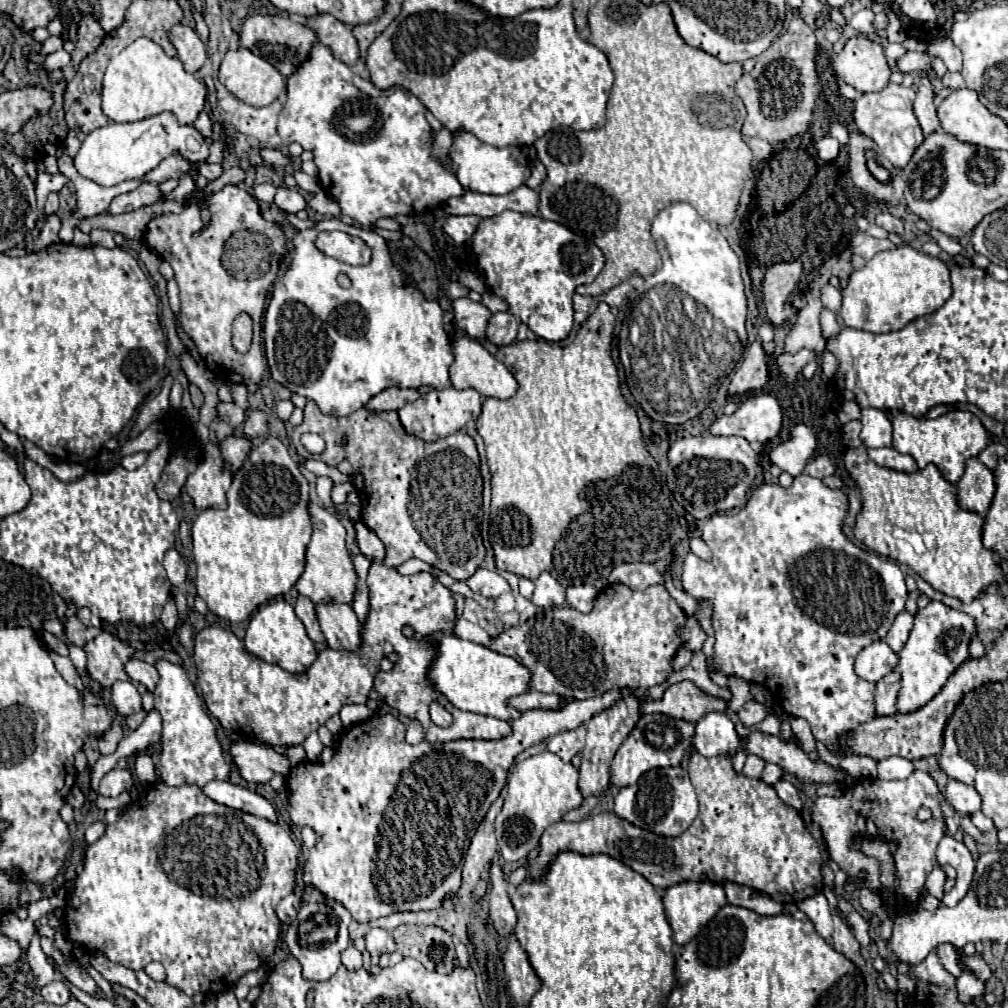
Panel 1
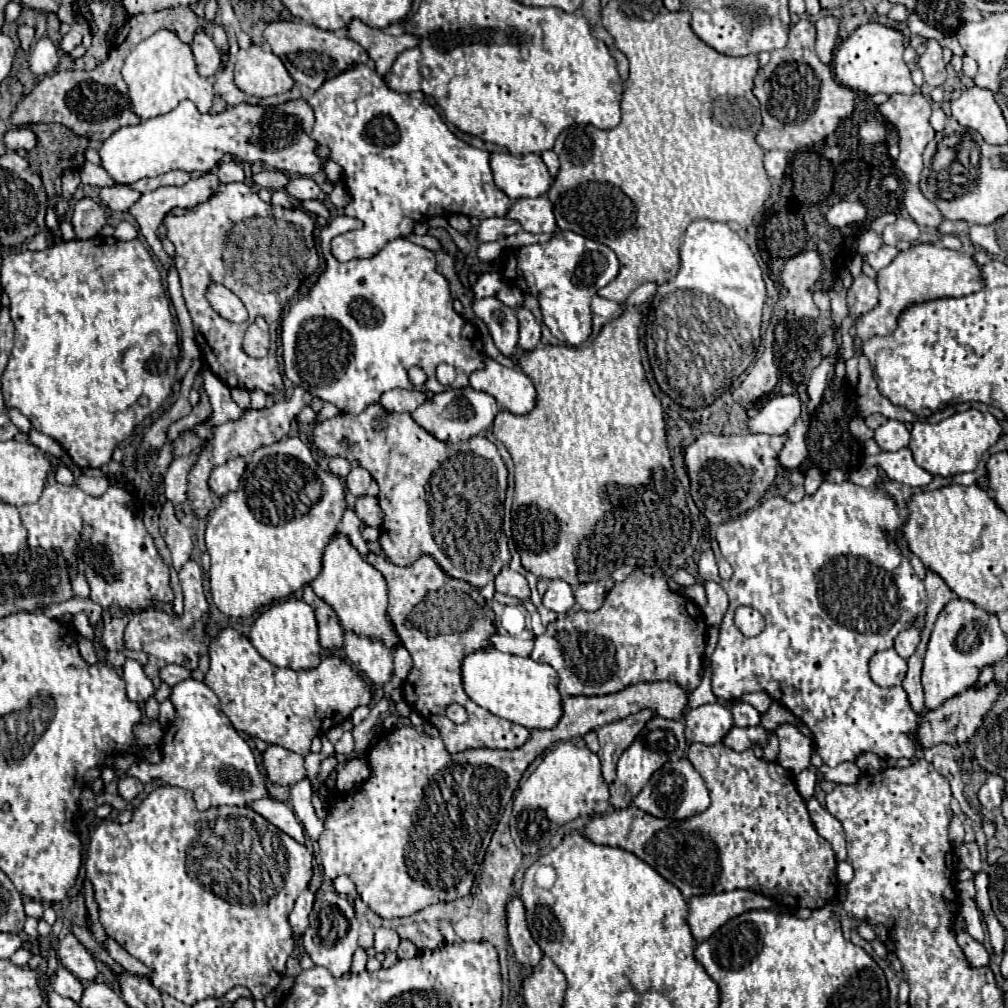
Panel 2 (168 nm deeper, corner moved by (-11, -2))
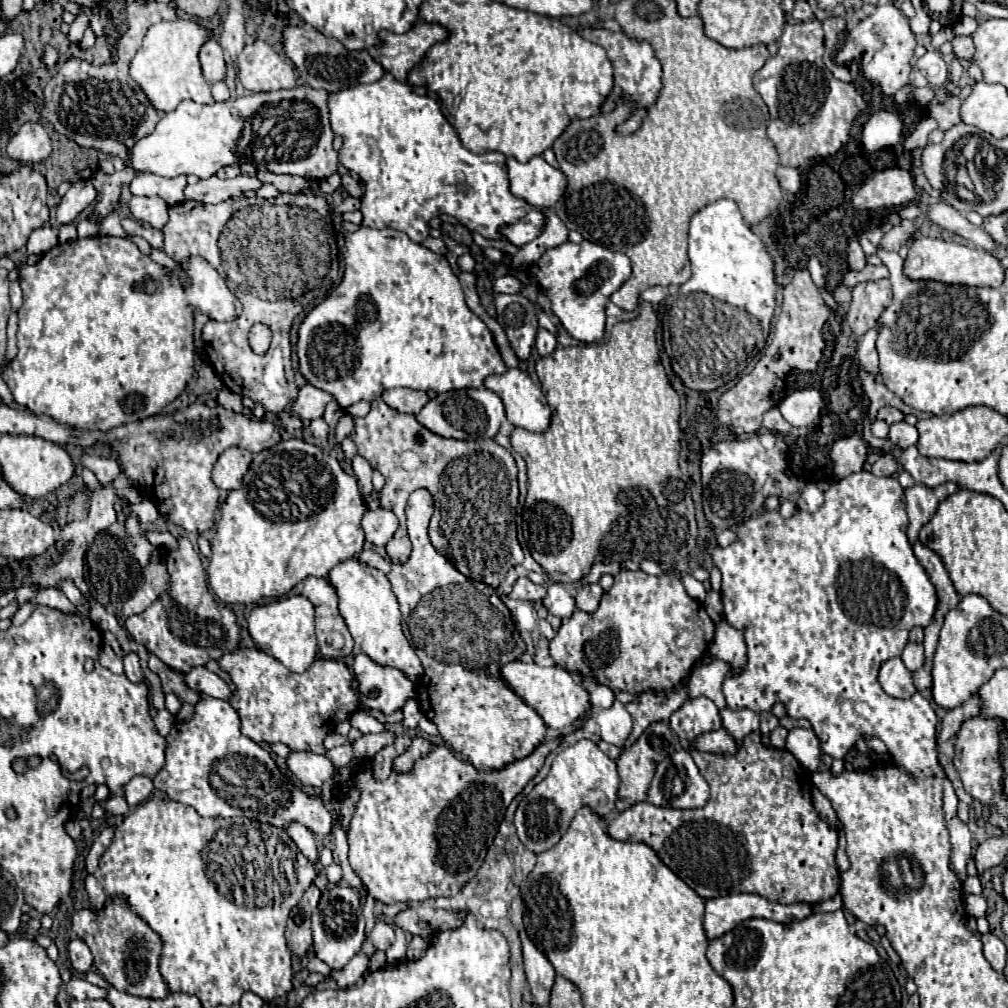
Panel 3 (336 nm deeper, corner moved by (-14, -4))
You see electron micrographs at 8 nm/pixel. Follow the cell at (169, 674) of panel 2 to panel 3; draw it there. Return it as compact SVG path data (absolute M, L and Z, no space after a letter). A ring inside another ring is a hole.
M198 666L198 668L192 668L190 672L184 674L184 682L190 690L196 690L196 692L204 692L208 696L214 696L214 698L222 698L222 700L228 700L230 698L230 688L228 684L214 672L208 672L206 668Z

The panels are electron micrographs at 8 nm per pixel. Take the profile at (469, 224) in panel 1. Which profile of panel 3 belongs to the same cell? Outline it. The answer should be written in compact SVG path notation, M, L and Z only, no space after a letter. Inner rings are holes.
M534 208L522 220L502 226L500 236L514 246L522 246L522 244L528 244L530 240L534 240L534 236L538 236L538 232L542 230L542 224L544 224L542 212L538 208Z

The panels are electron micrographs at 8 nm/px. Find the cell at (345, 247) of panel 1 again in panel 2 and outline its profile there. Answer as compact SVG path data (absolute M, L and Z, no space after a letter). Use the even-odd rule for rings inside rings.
M357 64L347 72L327 80L311 98L309 104L315 112L315 128L311 138L319 144L327 144L331 148L331 160L341 164L347 176L347 192L351 194L351 202L345 208L347 216L359 218L365 226L361 230L353 230L332 240L332 254L339 262L347 262L351 258L369 258L377 254L389 240L407 238L413 234L413 226L417 222L429 220L431 216L447 216L447 214L463 214L469 218L491 218L505 216L511 210L511 198L501 192L489 168L489 152L473 148L471 144L457 138L441 120L437 110L427 104L423 92L401 94L391 90L385 80L369 66ZM377 120L377 138L373 142L369 134L369 126Z

